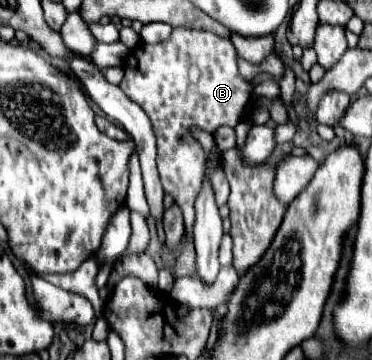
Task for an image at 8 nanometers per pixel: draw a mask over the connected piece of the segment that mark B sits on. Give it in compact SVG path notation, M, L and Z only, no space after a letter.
M173 29L167 41L161 41L157 45L141 43L125 57L125 77L119 87L149 115L153 123L161 185L165 193L169 193L181 207L189 235L183 253L177 257L173 275L175 279L189 275L195 267L195 251L191 239L195 217L193 201L201 189L205 173L205 151L189 135L189 127L199 125L209 133L221 125L235 127L239 123L239 113L245 111L245 107L249 107L249 101L253 99L251 85L245 77L239 75L237 53L229 39L223 39L209 31Z

